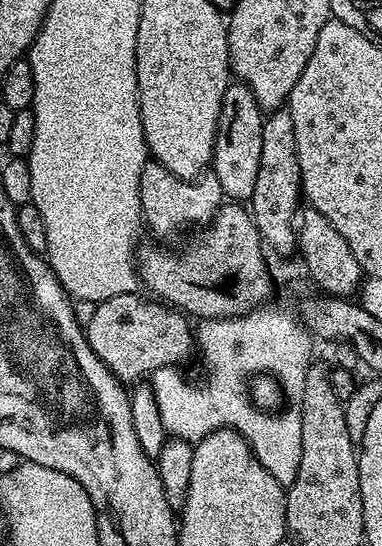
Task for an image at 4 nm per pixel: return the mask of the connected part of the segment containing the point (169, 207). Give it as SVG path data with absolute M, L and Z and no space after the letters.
M149 160L141 172L141 208L143 209L143 221L146 229L151 229L152 239L167 240L163 238L175 238L182 230L187 230L190 226L206 227L218 214L220 206L224 205L225 195L221 188L221 180L215 178L214 173L207 172L202 176L192 180L190 178L178 178L169 172L160 162Z

